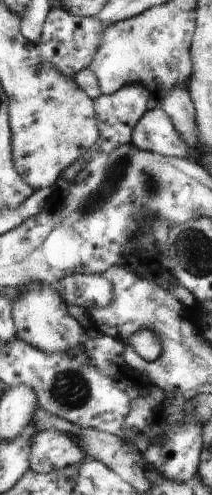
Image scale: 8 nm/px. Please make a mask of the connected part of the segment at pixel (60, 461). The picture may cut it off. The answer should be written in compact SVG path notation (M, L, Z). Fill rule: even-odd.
M52 429L37 432L32 439L30 452L31 470L45 474L51 470L65 469L65 466L82 462L85 458L85 453L75 438Z

